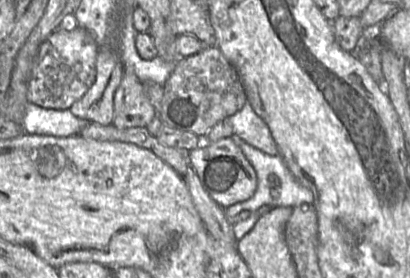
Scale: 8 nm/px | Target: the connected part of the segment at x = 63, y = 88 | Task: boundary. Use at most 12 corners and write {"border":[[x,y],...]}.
{"border":[[58,28],[39,48],[28,102],[69,109],[93,85],[98,44]]}

